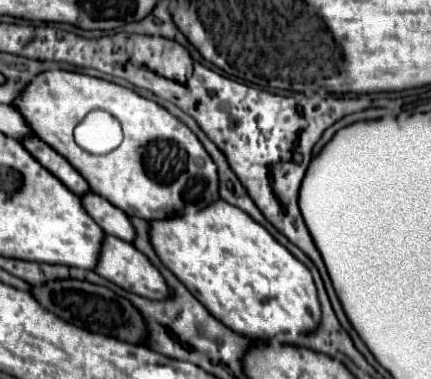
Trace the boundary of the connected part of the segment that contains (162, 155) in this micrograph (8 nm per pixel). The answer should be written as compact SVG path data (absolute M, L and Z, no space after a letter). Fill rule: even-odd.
M55 69L33 79L33 87L25 91L25 99L17 103L17 109L29 119L29 125L41 141L49 143L59 155L65 155L65 159L93 183L93 193L129 217L161 221L201 211L219 199L217 165L197 135L165 107L137 95L133 89L83 73ZM93 109L109 111L125 131L123 143L107 155L91 155L73 143L73 129ZM151 211L159 211L161 215L149 215Z

